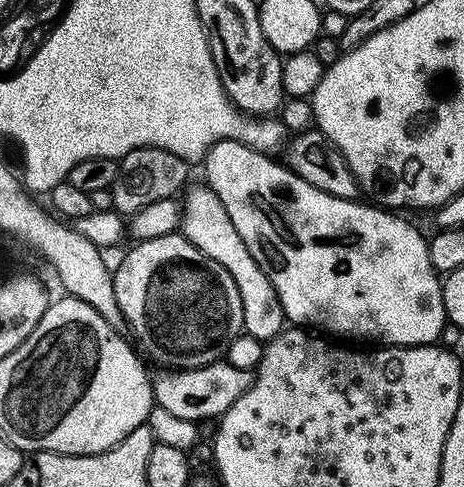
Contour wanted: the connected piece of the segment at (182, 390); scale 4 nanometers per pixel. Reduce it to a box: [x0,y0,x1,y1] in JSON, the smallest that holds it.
[154,360,253,423]

